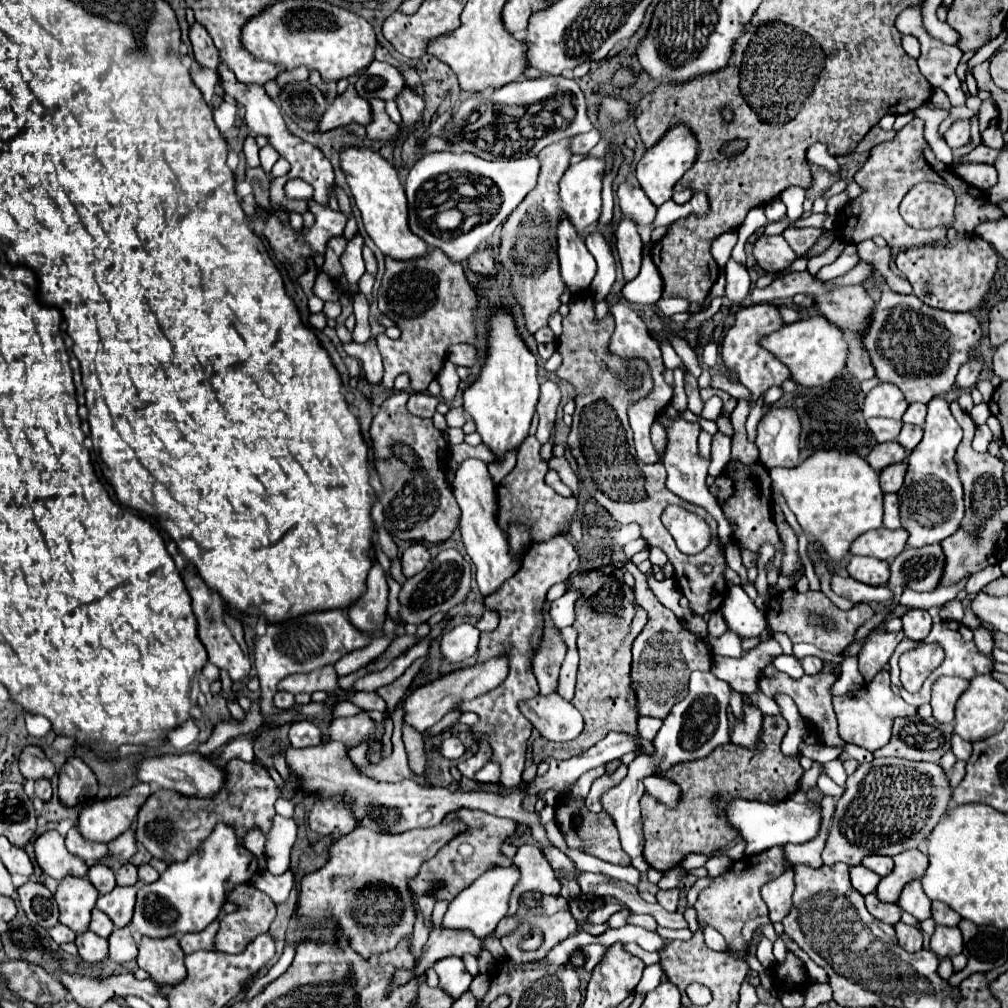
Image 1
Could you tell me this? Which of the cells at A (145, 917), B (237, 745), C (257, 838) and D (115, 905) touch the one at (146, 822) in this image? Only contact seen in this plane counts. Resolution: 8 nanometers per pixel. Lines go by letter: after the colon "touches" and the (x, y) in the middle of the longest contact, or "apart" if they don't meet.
A: touches (207, 837)
B: touches (238, 758)
C: touches (252, 830)
D: apart

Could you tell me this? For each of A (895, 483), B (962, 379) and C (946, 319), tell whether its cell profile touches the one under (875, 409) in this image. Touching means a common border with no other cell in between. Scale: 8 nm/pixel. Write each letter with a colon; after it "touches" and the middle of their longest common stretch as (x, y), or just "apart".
A: apart
B: apart
C: touches (898, 389)

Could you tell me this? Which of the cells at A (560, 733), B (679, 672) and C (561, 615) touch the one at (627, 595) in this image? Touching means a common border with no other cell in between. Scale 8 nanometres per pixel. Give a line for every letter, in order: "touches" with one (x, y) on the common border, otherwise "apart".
A: touches (583, 723)
B: touches (631, 649)
C: touches (574, 603)

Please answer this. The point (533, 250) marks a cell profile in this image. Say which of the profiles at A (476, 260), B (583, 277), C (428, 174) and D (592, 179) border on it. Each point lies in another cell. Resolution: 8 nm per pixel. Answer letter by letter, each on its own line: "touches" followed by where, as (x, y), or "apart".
A: touches (495, 256)
B: touches (557, 252)
C: touches (525, 195)
D: touches (559, 189)

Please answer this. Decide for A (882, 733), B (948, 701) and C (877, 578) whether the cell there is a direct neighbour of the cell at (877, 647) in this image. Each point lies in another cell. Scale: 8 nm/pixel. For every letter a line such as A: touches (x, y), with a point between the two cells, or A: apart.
A: touches (878, 673)
B: apart
C: apart

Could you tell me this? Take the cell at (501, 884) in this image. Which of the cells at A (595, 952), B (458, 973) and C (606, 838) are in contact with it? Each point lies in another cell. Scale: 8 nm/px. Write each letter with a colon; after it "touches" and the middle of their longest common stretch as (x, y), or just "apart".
A: apart
B: apart
C: apart

